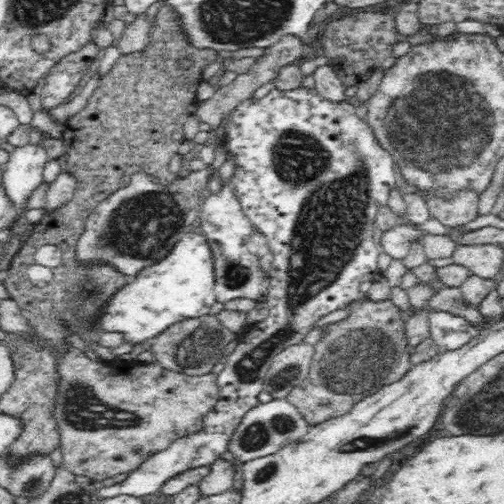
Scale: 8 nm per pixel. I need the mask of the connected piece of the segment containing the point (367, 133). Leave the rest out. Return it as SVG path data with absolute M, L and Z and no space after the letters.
M300 85L298 88L293 90L276 90L272 89L264 98L260 100L248 99L244 100L231 114L230 122L226 124L226 131L228 131L228 151L229 154L236 155L236 168L231 178L231 182L236 190L236 196L240 200L240 204L245 208L245 213L248 218L252 221L253 227L256 232L263 236L269 247L269 251L272 253L272 262L270 262L270 268L266 275L269 278L269 289L267 295L264 297L266 304L268 304L268 316L261 322L257 322L249 326L244 334L238 336L239 343L235 350L226 358L223 370L216 375L215 385L217 386L218 400L214 406L210 407L202 416L201 427L193 433L187 434L187 436L177 439L168 449L156 452L152 456L148 456L139 468L136 468L133 472L130 472L126 476L126 480L118 482L118 484L112 484L112 486L106 486L106 488L100 488L100 490L93 491L94 502L104 502L104 500L110 500L114 496L132 496L149 499L154 495L156 491L159 491L160 486L170 480L171 476L178 473L190 470L190 468L207 467L212 464L218 456L221 456L225 452L229 451L230 444L234 439L234 432L236 428L242 424L244 416L254 410L256 406L260 406L260 394L264 392L264 380L266 378L268 370L272 366L272 360L278 356L286 347L292 346L293 344L300 344L308 336L308 332L326 316L330 316L332 312L336 310L342 310L342 308L349 308L352 304L366 302L368 298L368 288L374 282L382 279L382 273L376 267L378 257L382 253L381 247L374 243L374 230L376 228L376 216L380 210L388 207L388 200L390 200L390 192L396 188L396 185L400 182L399 170L397 168L397 161L394 160L393 153L387 151L379 140L376 138L372 127L364 120L361 120L356 114L356 108L350 104L344 103L332 103L325 100L316 88L306 88Z

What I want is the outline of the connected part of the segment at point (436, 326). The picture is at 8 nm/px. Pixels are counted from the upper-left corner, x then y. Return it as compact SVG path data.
M432 310L427 318L429 334L442 353L466 346L480 332L476 325L449 312Z

